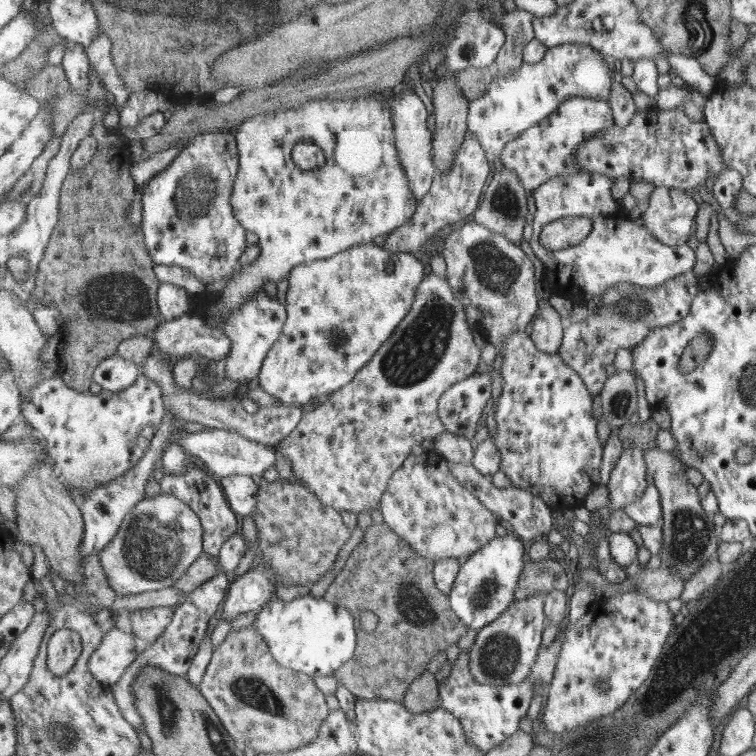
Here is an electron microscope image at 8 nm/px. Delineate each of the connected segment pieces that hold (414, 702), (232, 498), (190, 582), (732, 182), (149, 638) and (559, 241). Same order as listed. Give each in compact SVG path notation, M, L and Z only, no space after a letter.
M426 673L415 679L405 695L403 704L405 708L409 708L409 712L415 713L439 709L442 706L441 694L433 674Z
M229 476L220 479L223 492L234 510L234 512L244 517L253 515L259 503L259 480L251 476Z
M207 552L189 567L189 571L185 572L185 576L181 577L179 583L175 583L172 587L179 590L181 594L191 594L194 590L207 583L209 579L213 579L219 571L225 572L221 560L213 560Z
M727 168L717 177L713 186L713 195L732 226L737 225L741 218L741 212L737 208L733 208L735 205L733 199L740 192L740 180L740 174L737 171Z
M174 606L135 610L130 615L132 630L146 648L151 648L163 636L163 632L171 624L174 614Z
M565 217L547 224L541 234L541 244L551 251L574 247L593 231L593 220L587 217Z

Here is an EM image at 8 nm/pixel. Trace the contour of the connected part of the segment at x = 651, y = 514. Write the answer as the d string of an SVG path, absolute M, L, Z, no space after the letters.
M649 485L643 497L625 506L624 510L639 526L662 524L663 506L661 506L660 490L657 485Z

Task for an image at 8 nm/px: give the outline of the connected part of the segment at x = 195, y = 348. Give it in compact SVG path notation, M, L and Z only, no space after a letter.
M185 314L179 319L172 321L165 320L157 326L157 332L153 335L156 342L156 348L161 354L169 357L171 360L179 360L185 357L208 358L212 360L223 360L233 348L233 341L223 329L213 330L205 324L205 320L200 315Z

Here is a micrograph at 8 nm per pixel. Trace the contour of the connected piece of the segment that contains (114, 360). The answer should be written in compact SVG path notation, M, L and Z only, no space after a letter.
M114 354L98 365L97 372L94 372L94 381L104 390L119 393L133 387L140 378L140 373L141 365Z

